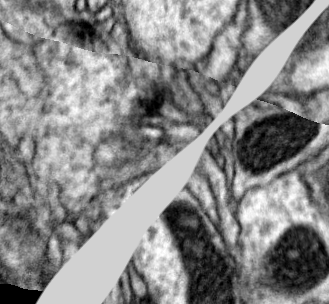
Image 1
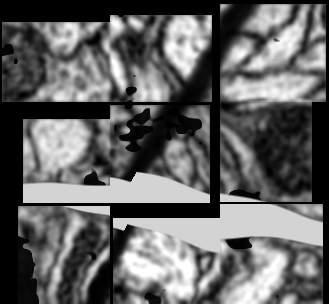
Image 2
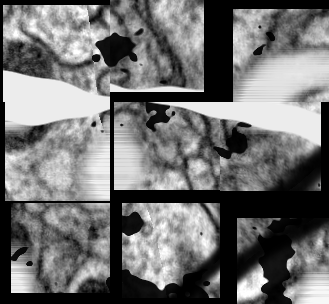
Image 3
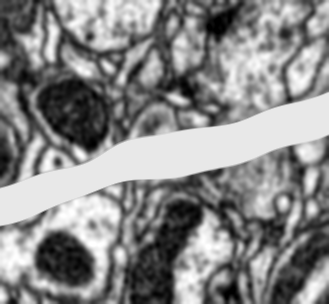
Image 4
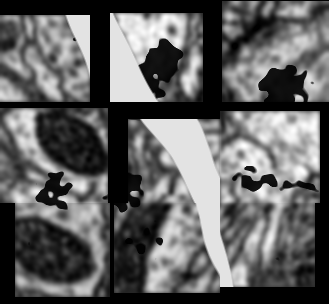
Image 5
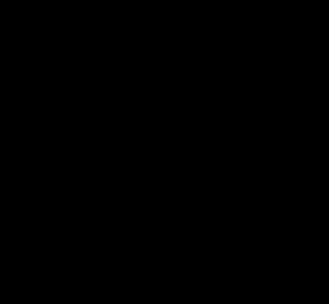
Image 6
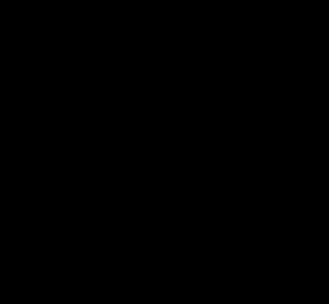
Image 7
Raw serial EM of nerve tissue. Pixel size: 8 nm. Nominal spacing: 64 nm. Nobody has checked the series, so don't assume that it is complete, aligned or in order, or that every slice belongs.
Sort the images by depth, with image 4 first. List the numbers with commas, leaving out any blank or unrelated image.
4, 1, 5, 3, 2

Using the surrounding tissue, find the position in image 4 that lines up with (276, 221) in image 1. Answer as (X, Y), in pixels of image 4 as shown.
(80, 224)

